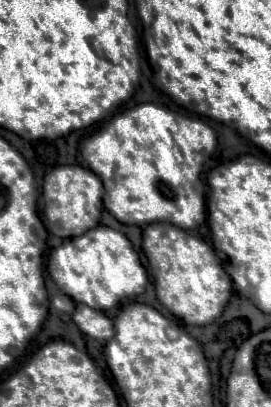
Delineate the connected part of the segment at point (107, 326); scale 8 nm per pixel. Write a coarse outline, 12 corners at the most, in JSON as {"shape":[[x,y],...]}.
{"shape":[[76,305],[74,323],[92,339],[114,337],[112,319],[88,305]]}

